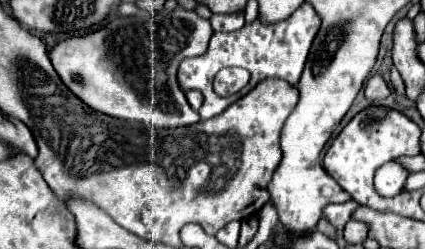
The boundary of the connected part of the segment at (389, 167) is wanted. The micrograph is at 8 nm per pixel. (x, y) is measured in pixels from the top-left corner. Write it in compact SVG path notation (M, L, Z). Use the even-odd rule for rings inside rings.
M390 161L382 165L374 175L374 189L380 197L394 197L402 191L402 185L408 177L408 171L402 169L398 163Z

